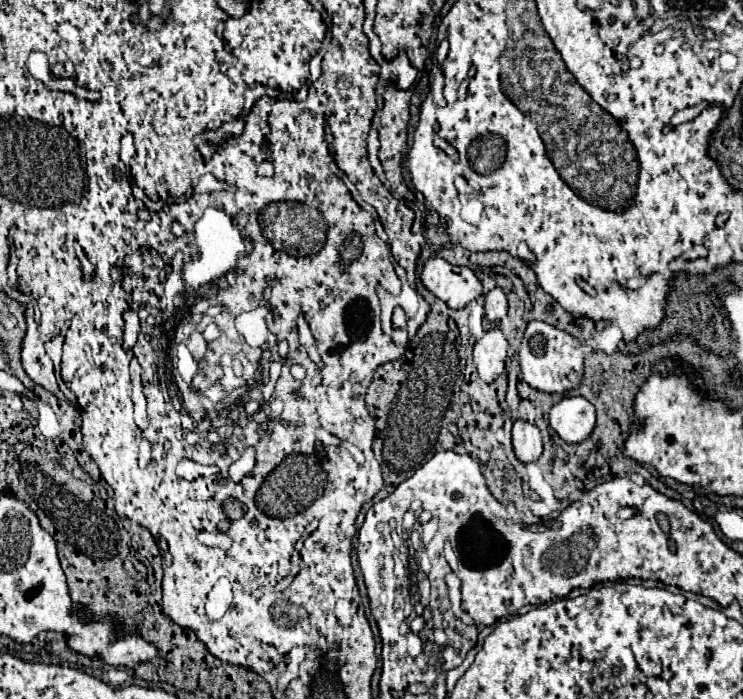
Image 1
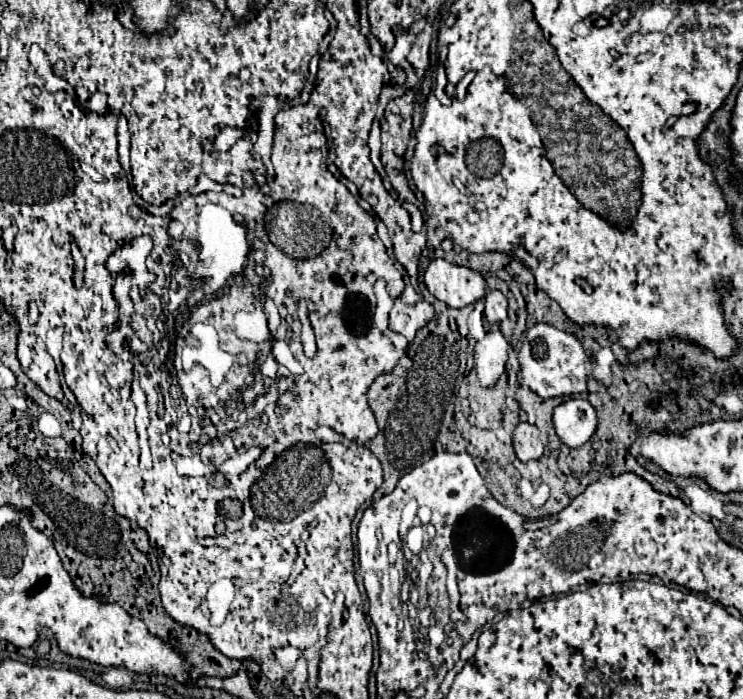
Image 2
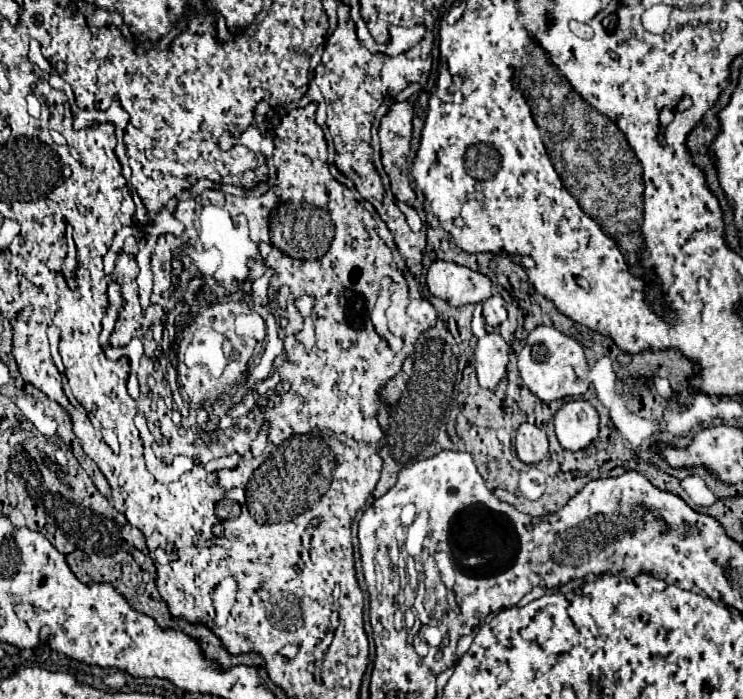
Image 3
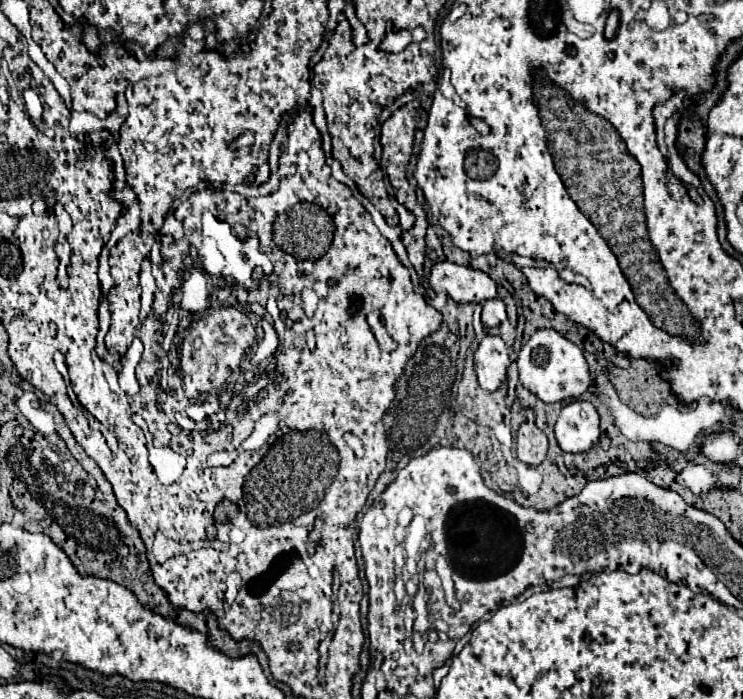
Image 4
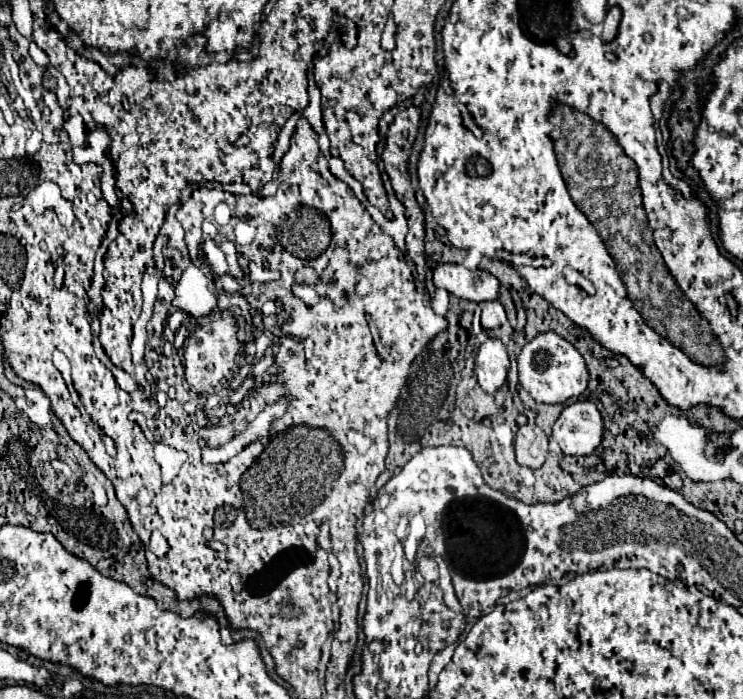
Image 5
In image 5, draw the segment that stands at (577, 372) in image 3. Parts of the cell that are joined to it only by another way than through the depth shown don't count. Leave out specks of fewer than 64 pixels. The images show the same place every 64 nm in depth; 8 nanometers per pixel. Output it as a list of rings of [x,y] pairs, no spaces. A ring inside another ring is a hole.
[[[542,332],[532,338],[518,356],[520,384],[536,402],[558,404],[580,396],[588,386],[588,368],[582,354],[556,332]]]

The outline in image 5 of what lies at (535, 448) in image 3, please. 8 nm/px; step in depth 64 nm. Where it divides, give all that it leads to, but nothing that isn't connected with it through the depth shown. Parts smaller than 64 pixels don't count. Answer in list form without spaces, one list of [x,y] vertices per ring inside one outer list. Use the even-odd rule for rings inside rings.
[[[524,424],[516,432],[514,448],[516,448],[518,464],[536,470],[546,460],[546,454],[548,454],[548,436],[536,424]]]

